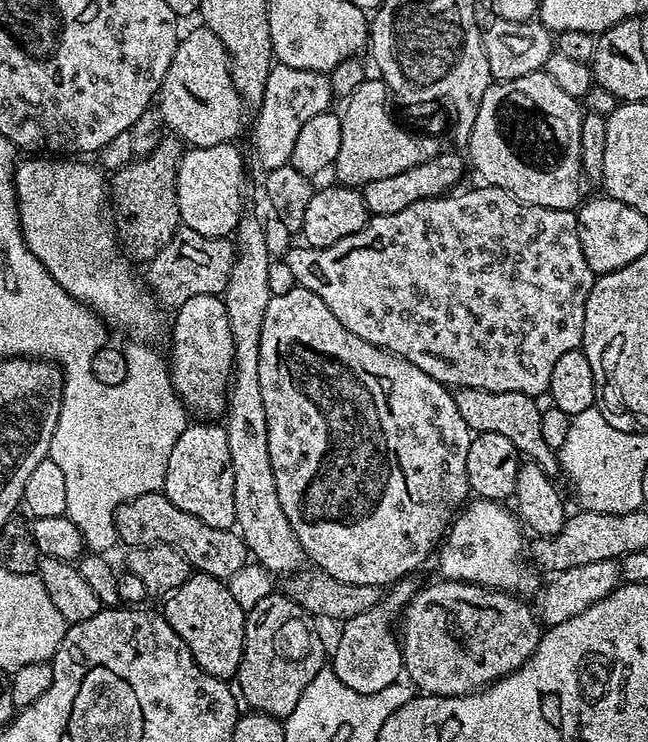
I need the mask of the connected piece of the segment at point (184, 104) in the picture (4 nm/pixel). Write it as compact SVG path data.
M197 26L193 32L179 37L176 53L170 62L170 70L166 70L166 78L158 93L158 111L164 119L164 127L171 135L179 136L185 145L201 148L202 146L218 146L235 141L235 136L244 128L244 112L246 105L232 81L232 69L228 63L228 52L222 46L218 34L214 30Z

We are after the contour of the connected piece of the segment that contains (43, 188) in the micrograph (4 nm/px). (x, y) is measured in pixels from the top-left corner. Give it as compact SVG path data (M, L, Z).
M28 158L32 160L21 159L16 166L16 209L20 215L20 229L24 234L24 241L26 242L28 249L34 254L34 258L38 258L38 262L42 262L42 266L46 266L46 270L54 278L54 282L58 282L58 286L62 290L69 292L76 300L80 300L83 304L88 305L93 312L99 314L105 321L117 324L120 328L125 328L128 332L134 332L137 337L150 338L160 328L160 312L157 301L154 299L151 291L146 287L145 281L136 277L136 272L127 264L129 261L125 259L123 255L113 256L116 250L116 244L118 248L118 238L114 231L113 221L110 219L110 188L106 183L106 176L103 171L95 163L83 164L83 159L80 158L48 158L52 160L36 160L40 158Z

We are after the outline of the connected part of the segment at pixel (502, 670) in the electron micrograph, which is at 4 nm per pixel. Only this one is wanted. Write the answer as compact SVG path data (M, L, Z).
M440 578L437 581L437 584L428 584L425 588L423 585L416 595L404 605L402 615L398 620L398 639L400 649L402 650L402 658L404 659L404 671L407 679L421 693L430 696L465 696L467 692L478 692L480 689L488 687L489 684L493 684L495 680L508 676L515 668L522 667L532 657L542 635L542 625L537 613L529 605L528 609L524 605L527 603L521 597L511 592L500 592L496 588L483 588L480 584L468 584L464 580L446 580Z

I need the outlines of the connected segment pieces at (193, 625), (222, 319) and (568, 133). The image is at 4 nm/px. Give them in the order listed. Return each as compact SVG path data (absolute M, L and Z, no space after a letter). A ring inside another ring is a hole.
M193 571L182 586L168 593L163 604L164 621L176 631L182 642L186 642L194 662L198 662L206 674L219 680L235 677L242 662L246 611L238 606L227 583L205 572Z
M195 296L175 309L174 316L172 356L176 361L170 364L172 388L189 413L197 412L200 418L216 418L219 412L221 415L225 411L236 362L224 301L220 296Z
M543 70L522 74L522 78L493 82L489 84L486 94L482 94L482 102L478 106L478 114L466 145L467 159L471 167L472 164L476 167L477 174L484 179L481 181L487 187L506 190L523 204L550 210L575 209L582 200L580 131L584 118L581 101L566 94L566 90L562 90L562 86L558 86L558 82L554 82L554 78L550 78L550 74Z

